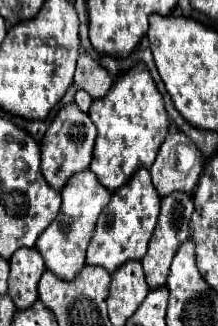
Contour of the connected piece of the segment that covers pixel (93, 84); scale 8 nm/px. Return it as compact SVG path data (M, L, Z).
M81 49L77 69L75 69L75 87L87 91L93 99L99 99L107 95L111 85L113 81L109 73Z

